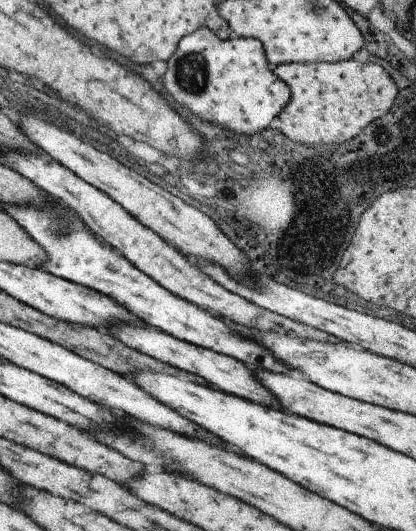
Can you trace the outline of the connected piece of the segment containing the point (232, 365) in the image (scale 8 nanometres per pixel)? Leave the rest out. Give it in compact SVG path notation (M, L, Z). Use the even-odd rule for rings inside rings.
M142 323L107 327L104 332L110 333L126 346L148 355L154 360L159 360L175 369L201 376L209 385L215 386L222 392L274 409L280 408L280 406L277 406L278 401L274 398L274 395L271 395L270 391L258 382L255 374L244 363L235 358L178 340L164 331L159 331Z

